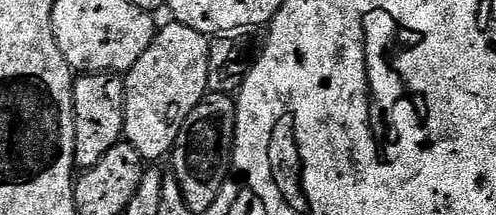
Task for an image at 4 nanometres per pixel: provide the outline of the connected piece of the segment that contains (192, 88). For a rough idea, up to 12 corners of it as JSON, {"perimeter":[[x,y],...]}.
{"perimeter":[[174,20],[126,71],[122,137],[166,159],[208,93],[208,39]]}

